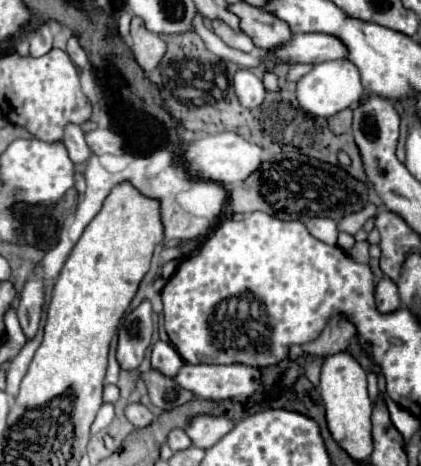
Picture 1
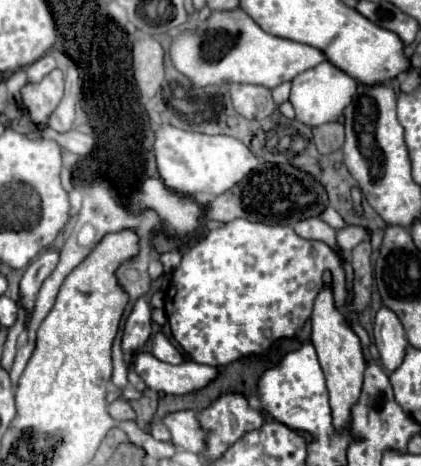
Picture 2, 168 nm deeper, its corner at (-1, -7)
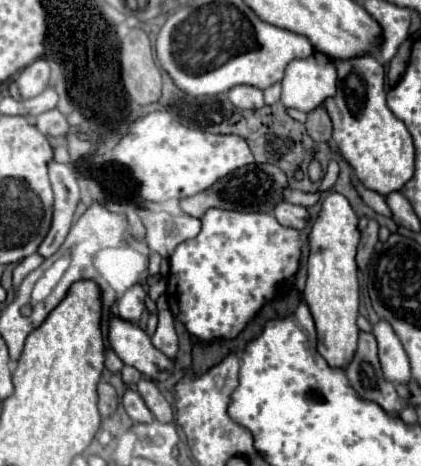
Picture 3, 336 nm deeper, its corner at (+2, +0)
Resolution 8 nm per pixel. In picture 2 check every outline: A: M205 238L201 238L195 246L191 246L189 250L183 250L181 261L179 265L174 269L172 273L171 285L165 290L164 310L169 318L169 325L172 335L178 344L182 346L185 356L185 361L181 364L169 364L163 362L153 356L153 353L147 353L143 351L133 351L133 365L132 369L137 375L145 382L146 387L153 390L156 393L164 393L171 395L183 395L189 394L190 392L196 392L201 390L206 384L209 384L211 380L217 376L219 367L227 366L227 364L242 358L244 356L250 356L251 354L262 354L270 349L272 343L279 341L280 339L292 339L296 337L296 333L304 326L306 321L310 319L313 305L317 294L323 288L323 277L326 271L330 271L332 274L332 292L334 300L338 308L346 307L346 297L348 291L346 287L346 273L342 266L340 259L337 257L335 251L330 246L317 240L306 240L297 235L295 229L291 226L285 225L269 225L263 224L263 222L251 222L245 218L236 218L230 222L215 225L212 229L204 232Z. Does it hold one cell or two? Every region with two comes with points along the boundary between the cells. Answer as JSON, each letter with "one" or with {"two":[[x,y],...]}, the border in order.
{"A":{"two":[[187,358],[189,357],[199,363],[212,365],[217,369]]}}

